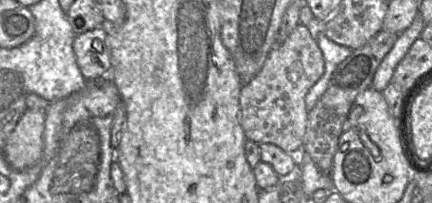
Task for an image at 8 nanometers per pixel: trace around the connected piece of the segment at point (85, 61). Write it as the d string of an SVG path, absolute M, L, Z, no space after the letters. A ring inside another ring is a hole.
M107 25L86 31L74 38L73 51L76 62L83 77L88 82L103 79L109 75L111 58L105 43L106 39ZM94 39L100 39L103 43L104 51L102 53L93 48L92 42Z

